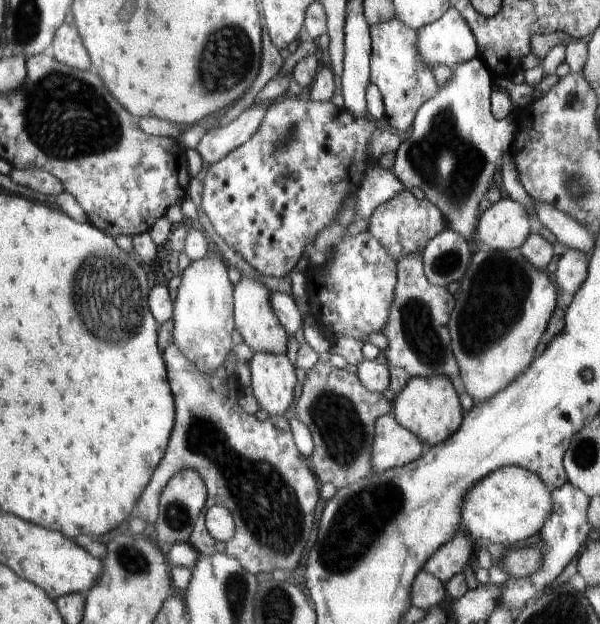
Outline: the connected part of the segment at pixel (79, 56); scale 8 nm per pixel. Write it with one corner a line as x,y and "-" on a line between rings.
63,23
54,34
53,58
82,71
91,70
91,61
75,24

